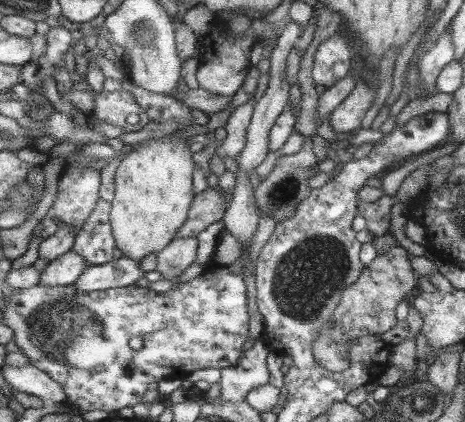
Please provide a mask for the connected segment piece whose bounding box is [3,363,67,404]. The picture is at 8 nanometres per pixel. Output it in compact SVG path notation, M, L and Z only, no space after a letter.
M31 363L20 367L5 365L3 372L3 377L9 386L13 386L21 392L33 394L33 396L44 401L48 400L51 403L67 402L65 389L59 384L59 381L55 381L47 372L43 372Z

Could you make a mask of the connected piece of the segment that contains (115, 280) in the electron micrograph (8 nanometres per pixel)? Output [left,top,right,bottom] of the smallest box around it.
[76,257,145,292]

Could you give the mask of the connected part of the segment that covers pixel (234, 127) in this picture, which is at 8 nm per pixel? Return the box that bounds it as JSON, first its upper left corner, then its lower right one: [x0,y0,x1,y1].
[214,97,255,158]

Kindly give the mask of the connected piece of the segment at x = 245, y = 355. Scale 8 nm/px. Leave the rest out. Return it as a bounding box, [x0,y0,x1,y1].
[215,340,270,406]

